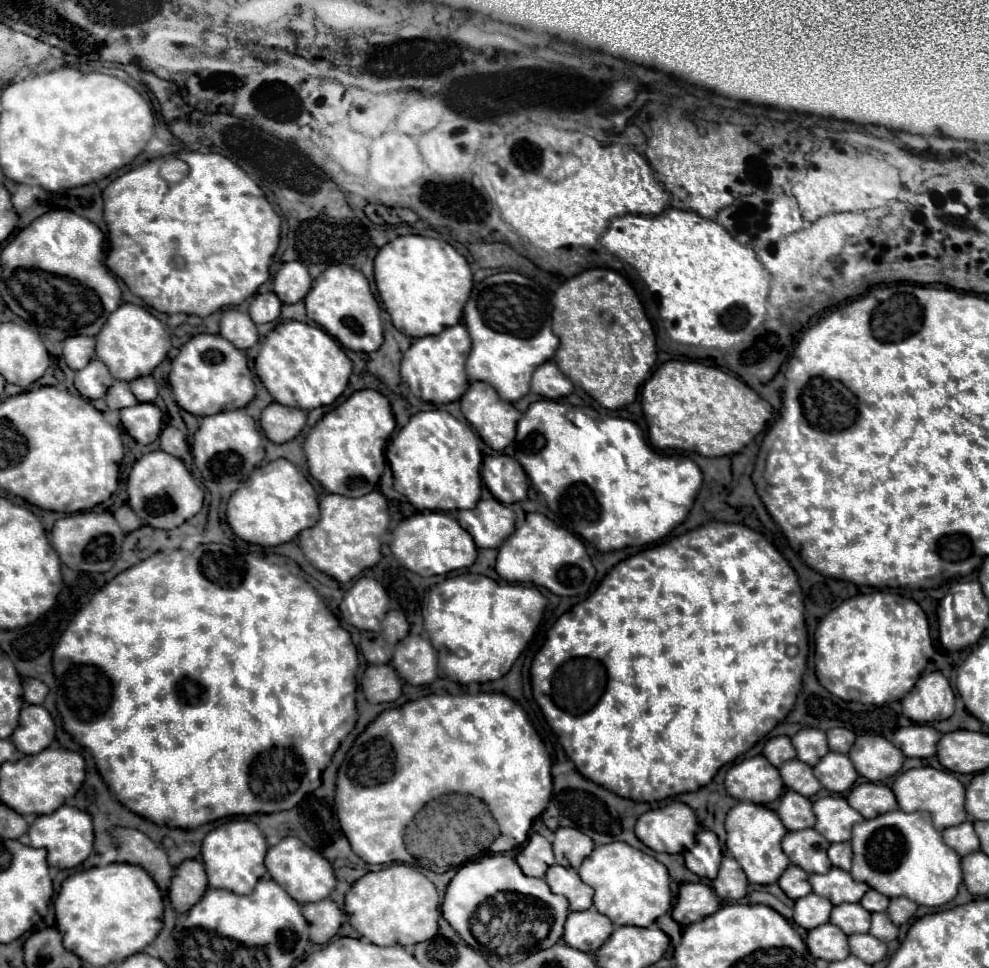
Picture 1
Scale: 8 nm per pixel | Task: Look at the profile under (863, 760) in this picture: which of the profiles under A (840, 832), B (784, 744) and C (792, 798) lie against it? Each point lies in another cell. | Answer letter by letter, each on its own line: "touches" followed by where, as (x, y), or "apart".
A: apart
B: apart
C: apart

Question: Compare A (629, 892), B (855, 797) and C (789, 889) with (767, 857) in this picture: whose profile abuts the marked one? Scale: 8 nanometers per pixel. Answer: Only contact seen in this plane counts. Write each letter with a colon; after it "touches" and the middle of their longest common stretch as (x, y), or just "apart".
A: apart
B: apart
C: touches (783, 872)

